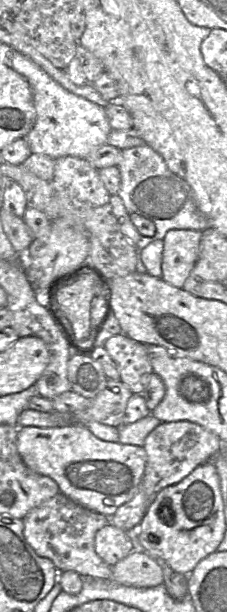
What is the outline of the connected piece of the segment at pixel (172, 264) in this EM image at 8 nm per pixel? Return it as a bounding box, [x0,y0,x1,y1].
[162,230,202,288]

